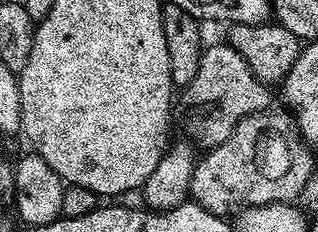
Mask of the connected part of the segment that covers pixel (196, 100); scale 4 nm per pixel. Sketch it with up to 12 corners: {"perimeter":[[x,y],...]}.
{"perimeter":[[227,43],[203,50],[184,101],[207,151],[269,108],[269,86]]}

